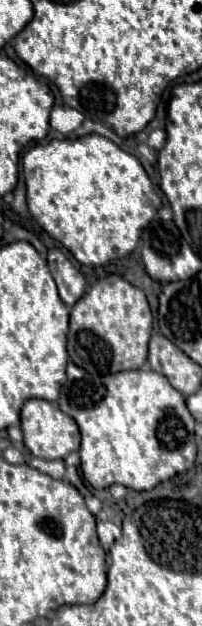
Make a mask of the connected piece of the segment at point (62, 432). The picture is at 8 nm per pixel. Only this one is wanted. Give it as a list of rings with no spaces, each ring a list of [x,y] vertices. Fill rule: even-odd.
[[[27,400],[21,410],[21,428],[25,434],[25,446],[31,450],[33,456],[45,458],[45,460],[61,460],[71,452],[79,450],[81,434],[71,416],[61,412],[61,408],[55,402],[49,400]]]

